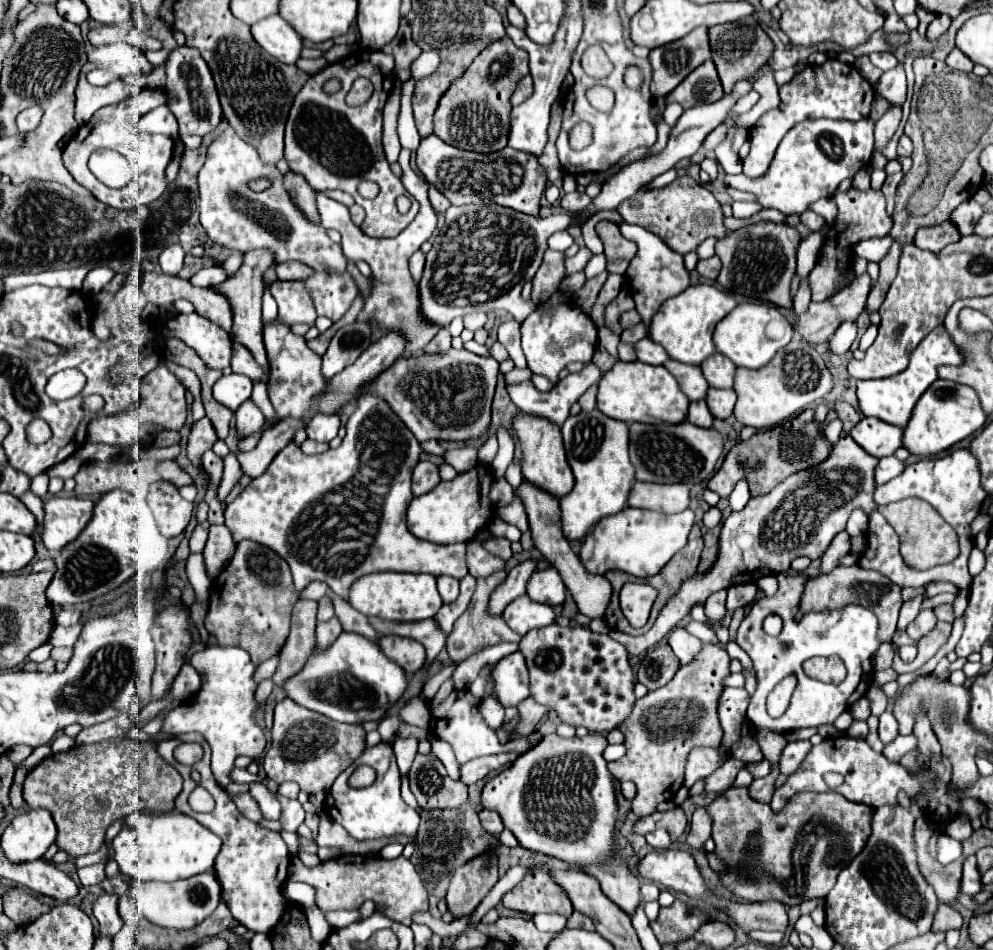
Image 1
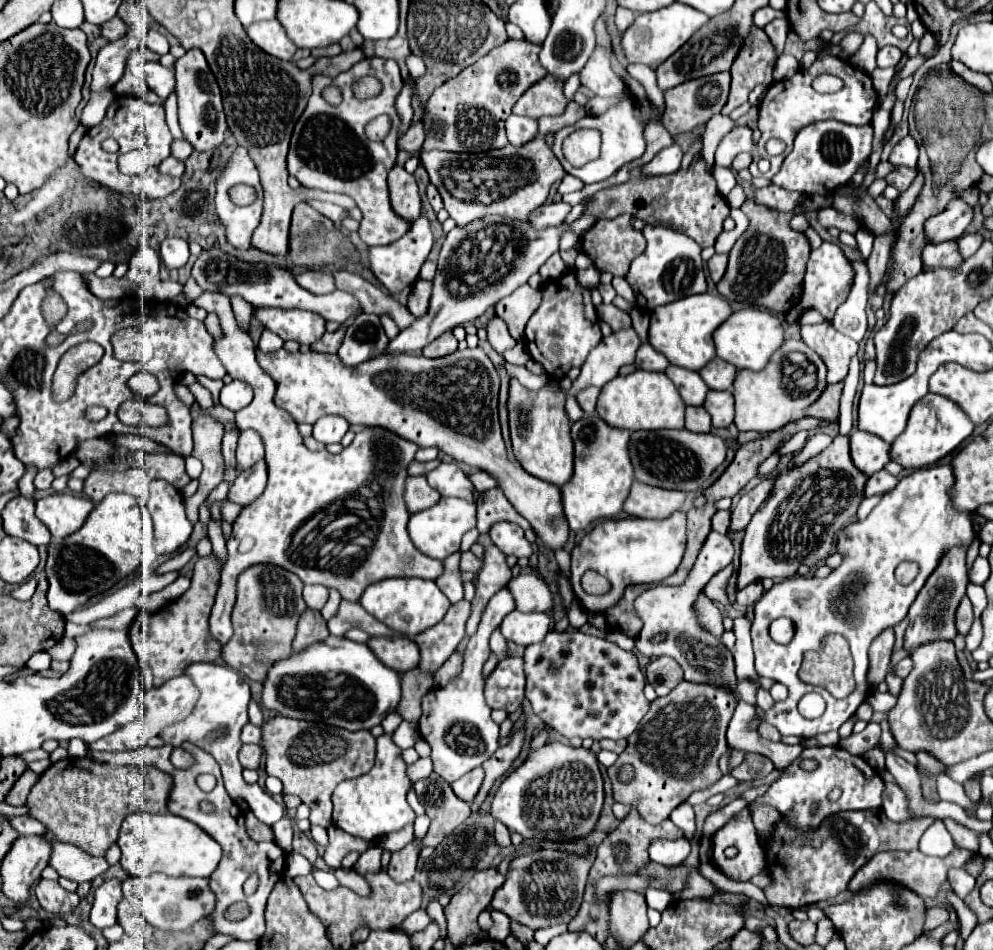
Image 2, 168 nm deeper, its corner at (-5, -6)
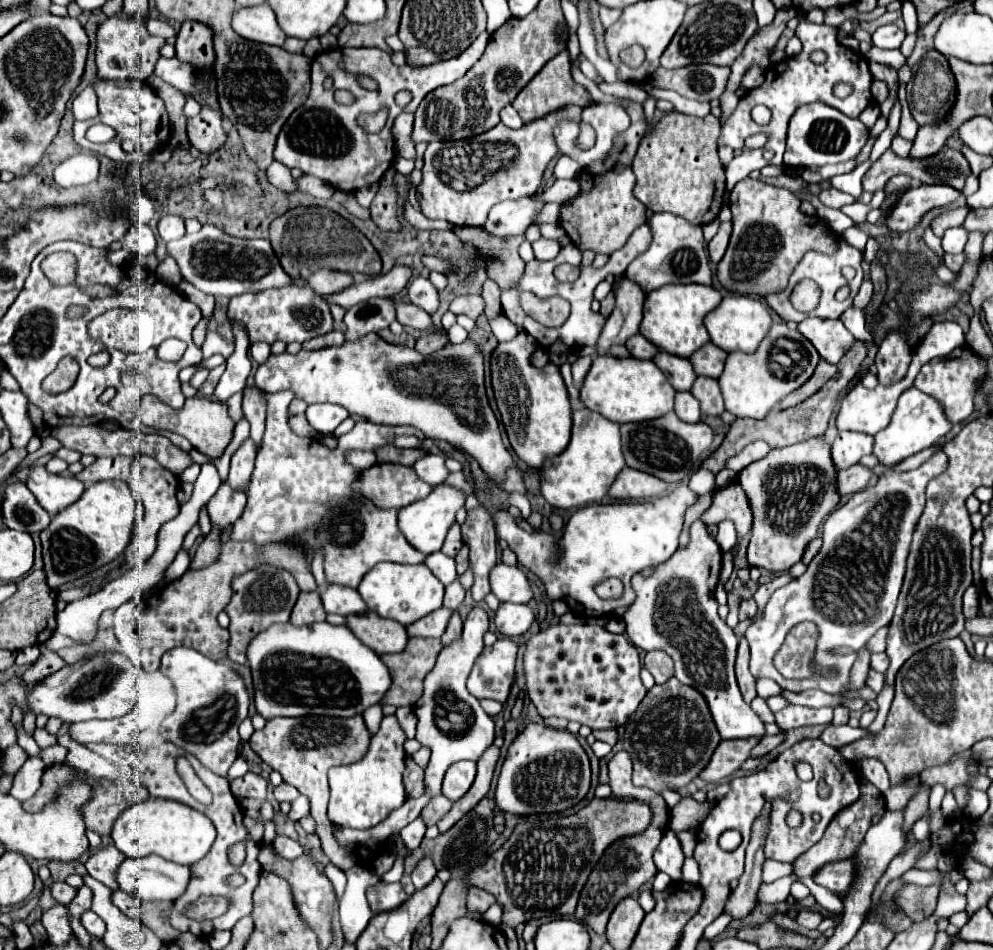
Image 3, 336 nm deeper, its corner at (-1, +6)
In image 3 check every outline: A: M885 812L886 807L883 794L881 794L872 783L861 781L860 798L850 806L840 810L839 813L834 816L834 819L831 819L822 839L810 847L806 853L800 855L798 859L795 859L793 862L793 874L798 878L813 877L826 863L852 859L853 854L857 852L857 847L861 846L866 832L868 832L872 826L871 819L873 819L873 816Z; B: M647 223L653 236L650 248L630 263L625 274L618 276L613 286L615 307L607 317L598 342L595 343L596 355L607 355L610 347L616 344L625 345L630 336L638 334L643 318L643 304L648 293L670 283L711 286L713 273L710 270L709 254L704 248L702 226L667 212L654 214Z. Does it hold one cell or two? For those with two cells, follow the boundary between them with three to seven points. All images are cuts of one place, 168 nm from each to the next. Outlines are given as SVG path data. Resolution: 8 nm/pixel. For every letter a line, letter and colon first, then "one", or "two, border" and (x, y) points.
A: one
B: two, border (625, 273), (636, 283), (646, 294)

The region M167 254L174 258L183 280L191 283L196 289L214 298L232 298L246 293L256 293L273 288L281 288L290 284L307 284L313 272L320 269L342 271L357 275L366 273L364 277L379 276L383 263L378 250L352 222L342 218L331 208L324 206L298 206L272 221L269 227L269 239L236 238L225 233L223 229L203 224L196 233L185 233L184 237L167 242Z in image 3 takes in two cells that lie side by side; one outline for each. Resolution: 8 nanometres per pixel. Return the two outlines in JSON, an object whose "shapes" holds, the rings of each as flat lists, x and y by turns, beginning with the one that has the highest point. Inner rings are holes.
{"shapes":[[[298,206,291,211,284,213,281,217,272,221,269,227,269,241,274,254,277,255,278,262,282,269,297,284,307,284,308,279,313,272,320,269,331,271,342,271,357,275,366,273,364,277,379,276,381,274,383,263,378,250,372,246,372,243,364,236,352,222,342,218,331,208,324,206]],[[203,224,198,232,187,232,181,239,167,242,166,249,178,264,183,280,214,298,232,298,296,283,282,269,269,239,236,238,212,224]]]}

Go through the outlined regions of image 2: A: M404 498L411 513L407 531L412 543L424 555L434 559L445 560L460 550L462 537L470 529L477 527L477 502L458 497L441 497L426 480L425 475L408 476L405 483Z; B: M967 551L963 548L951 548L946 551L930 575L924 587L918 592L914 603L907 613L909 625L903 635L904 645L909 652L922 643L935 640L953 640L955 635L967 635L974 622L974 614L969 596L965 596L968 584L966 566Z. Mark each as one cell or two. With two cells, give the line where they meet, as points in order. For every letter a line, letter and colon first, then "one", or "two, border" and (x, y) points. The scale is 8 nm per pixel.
A: two, border (441, 497), (431, 506), (411, 513)
B: two, border (964, 595), (954, 613), (954, 626), (957, 633)

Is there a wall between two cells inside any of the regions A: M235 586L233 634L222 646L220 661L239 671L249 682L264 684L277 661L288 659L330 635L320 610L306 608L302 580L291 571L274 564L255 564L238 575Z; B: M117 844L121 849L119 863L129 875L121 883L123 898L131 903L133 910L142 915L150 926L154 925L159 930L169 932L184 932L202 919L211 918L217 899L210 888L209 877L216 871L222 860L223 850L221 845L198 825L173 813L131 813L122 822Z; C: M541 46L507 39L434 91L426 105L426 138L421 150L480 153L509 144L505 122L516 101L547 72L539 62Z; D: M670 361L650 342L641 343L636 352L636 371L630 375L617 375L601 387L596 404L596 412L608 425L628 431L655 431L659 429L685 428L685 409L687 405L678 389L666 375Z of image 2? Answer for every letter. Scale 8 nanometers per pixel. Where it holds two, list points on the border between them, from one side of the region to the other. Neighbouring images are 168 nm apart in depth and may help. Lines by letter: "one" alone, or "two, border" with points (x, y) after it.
A: two, border (307, 608), (297, 621), (295, 635), (290, 645), (292, 653)
B: two, border (129, 876), (142, 877), (153, 873), (163, 873), (169, 876), (208, 878)
C: one
D: two, border (637, 368), (651, 370), (665, 372)

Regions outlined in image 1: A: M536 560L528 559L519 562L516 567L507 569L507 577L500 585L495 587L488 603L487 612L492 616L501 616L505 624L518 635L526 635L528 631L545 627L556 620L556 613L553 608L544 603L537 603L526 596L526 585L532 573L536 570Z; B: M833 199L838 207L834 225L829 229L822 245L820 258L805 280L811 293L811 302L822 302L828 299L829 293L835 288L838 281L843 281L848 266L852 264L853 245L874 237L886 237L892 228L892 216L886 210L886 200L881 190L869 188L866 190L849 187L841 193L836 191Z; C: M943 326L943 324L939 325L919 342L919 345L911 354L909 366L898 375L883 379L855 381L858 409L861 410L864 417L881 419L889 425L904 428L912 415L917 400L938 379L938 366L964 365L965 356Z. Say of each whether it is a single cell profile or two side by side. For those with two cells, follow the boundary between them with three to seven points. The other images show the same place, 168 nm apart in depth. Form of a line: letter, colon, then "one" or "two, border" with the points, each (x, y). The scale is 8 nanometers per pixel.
A: two, border (525, 594), (517, 596), (501, 612), (501, 615)
B: one
C: one

